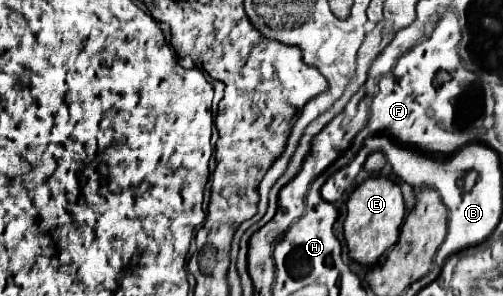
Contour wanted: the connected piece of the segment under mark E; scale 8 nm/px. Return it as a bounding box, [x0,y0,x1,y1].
[344,177,404,267]

